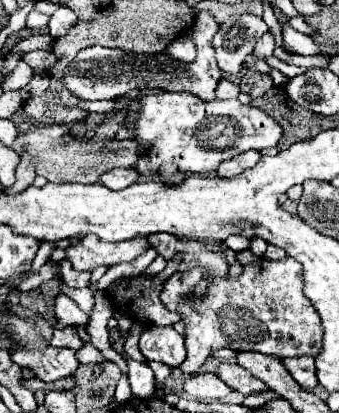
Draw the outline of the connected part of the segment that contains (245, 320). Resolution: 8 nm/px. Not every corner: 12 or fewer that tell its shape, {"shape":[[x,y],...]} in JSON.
{"shape":[[259,258],[239,280],[171,276],[161,300],[187,324],[197,374],[219,348],[315,356],[319,314],[301,264]]}

